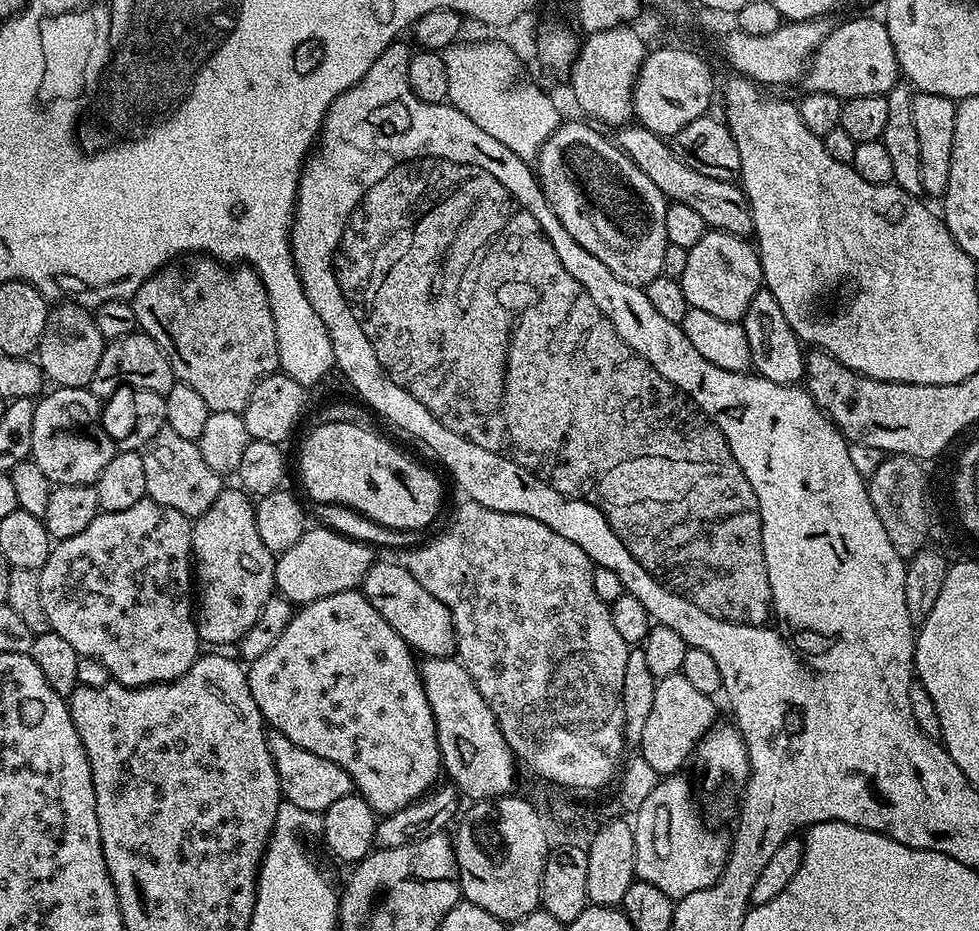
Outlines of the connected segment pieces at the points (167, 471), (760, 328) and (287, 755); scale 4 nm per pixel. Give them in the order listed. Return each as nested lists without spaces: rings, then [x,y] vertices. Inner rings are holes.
[[[165,427],[147,444],[142,455],[146,466],[147,499],[154,503],[170,506],[170,510],[178,510],[183,516],[195,518],[210,510],[210,506],[220,497],[221,473],[206,466],[206,458],[202,458],[197,441],[182,438]]]
[[[767,290],[754,294],[754,298],[750,298],[750,306],[746,306],[742,323],[755,375],[779,384],[799,385],[805,379],[805,345],[794,334],[790,322],[786,322],[786,314],[782,314],[782,306],[778,306],[778,298],[774,298],[774,294]]]
[[[272,730],[268,732],[268,749],[274,758],[274,770],[278,770],[280,795],[285,801],[298,810],[309,814],[323,814],[338,798],[353,795],[352,779],[338,762],[330,762],[330,758],[318,758],[318,754],[310,754],[310,750],[302,750],[286,734]]]

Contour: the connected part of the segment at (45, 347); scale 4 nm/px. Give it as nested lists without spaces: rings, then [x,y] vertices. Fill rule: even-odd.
[[[69,302],[69,304],[60,304],[51,309],[48,313],[48,321],[44,327],[44,333],[40,339],[38,349],[38,363],[40,369],[44,371],[45,377],[55,387],[58,388],[88,388],[94,378],[94,370],[98,370],[98,362],[102,362],[102,350],[105,346],[105,340],[94,322],[92,312],[82,304]]]

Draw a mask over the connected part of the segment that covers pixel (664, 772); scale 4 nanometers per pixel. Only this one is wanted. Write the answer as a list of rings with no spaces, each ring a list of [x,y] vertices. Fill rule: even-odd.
[[[680,671],[659,677],[654,690],[654,702],[640,735],[639,759],[646,761],[660,778],[679,773],[688,756],[690,760],[695,753],[700,740],[717,723],[716,702],[713,697],[701,694]]]

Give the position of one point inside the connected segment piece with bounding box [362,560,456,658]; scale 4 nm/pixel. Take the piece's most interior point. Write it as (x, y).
(425, 624)

